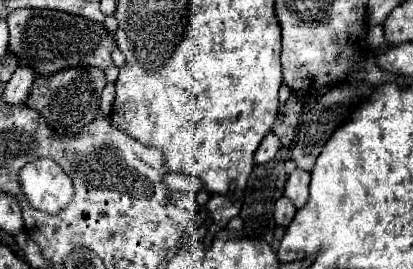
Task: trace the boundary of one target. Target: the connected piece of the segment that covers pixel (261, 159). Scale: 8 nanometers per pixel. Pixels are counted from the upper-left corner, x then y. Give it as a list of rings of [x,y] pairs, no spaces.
[[[270,132],[270,134],[266,134],[266,138],[262,140],[262,144],[258,146],[256,156],[254,156],[256,164],[270,162],[270,160],[276,156],[276,152],[278,152],[278,150],[280,150],[280,138],[278,138],[278,136],[274,136],[272,132]]]

